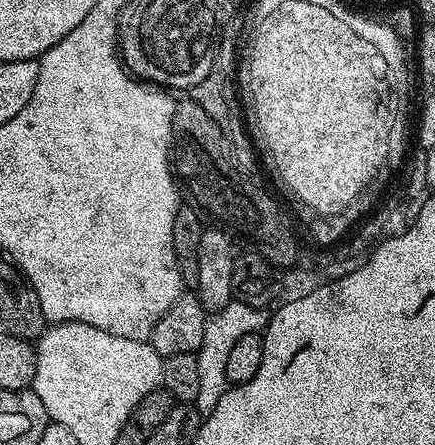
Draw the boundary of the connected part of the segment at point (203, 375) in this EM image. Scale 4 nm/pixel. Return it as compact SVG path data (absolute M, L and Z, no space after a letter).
M233 299L225 307L214 310L208 316L205 327L205 339L201 339L199 352L195 354L198 368L198 390L197 399L193 402L200 414L206 415L217 407L221 395L227 392L229 382L227 382L227 364L231 361L231 356L235 353L235 344L242 337L247 337L250 333L258 334L266 326L269 320L268 314L260 306L247 305L244 301Z

